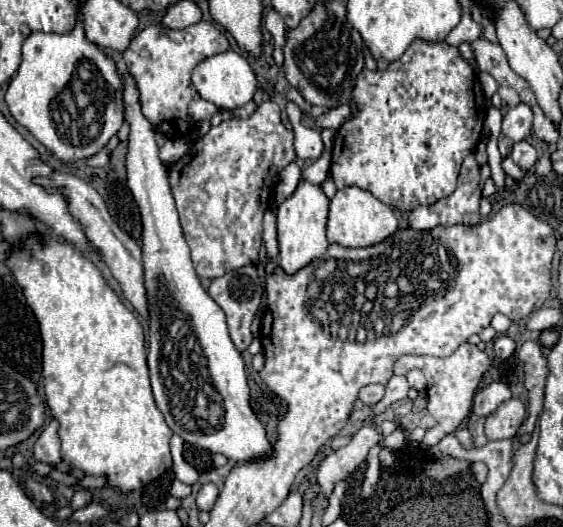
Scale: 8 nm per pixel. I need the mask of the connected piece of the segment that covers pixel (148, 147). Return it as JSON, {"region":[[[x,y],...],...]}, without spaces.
{"region":[[[130,73],[122,75],[124,83],[124,117],[130,123],[130,137],[128,137],[128,155],[126,155],[126,169],[128,169],[128,187],[138,203],[140,217],[142,217],[142,261],[144,261],[144,285],[148,297],[148,369],[152,391],[158,409],[164,413],[166,423],[170,425],[174,434],[180,435],[184,441],[192,445],[200,445],[212,453],[222,453],[230,461],[236,463],[250,463],[272,453],[272,443],[266,437],[266,429],[258,415],[250,407],[250,387],[246,379],[244,359],[234,347],[228,327],[226,315],[212,301],[212,297],[204,291],[192,261],[190,249],[184,239],[178,211],[174,205],[174,197],[168,185],[168,169],[162,165],[158,157],[158,145],[154,141],[156,131],[142,115],[140,99],[136,81]]]}

